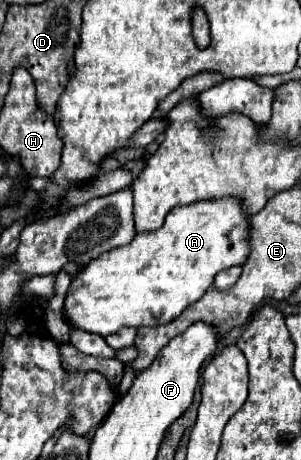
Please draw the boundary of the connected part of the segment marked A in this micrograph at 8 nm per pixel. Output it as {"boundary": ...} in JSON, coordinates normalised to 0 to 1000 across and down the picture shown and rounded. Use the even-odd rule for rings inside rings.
{"boundary":[[[681,435],[615,452],[575,452],[555,465],[548,487],[528,500],[455,509],[422,535],[342,548],[309,570],[296,570],[262,596],[236,604],[216,643],[216,696],[249,717],[309,722],[329,730],[382,726],[395,713],[468,713],[468,709],[535,709],[581,696],[621,665],[654,657],[688,626],[708,622],[721,591],[807,578],[827,557],[827,474],[801,461],[794,435]]]}

